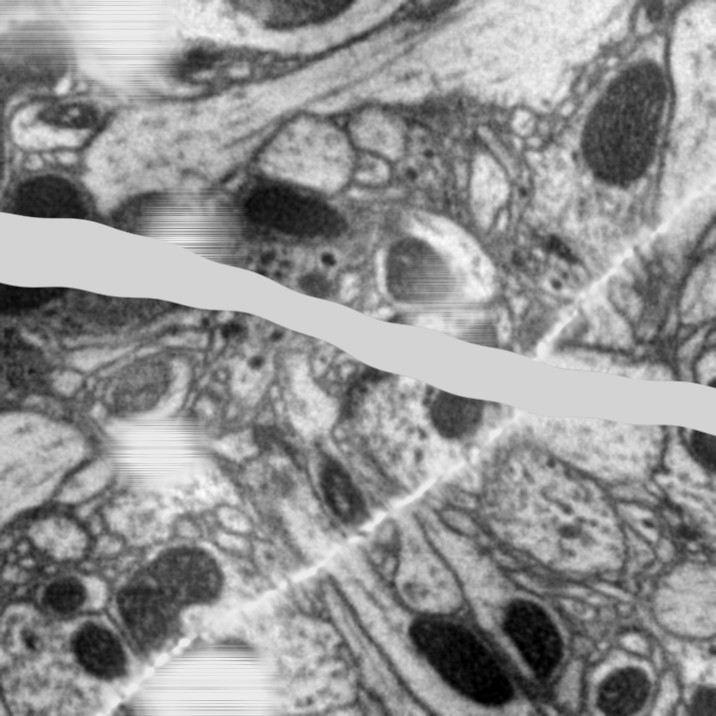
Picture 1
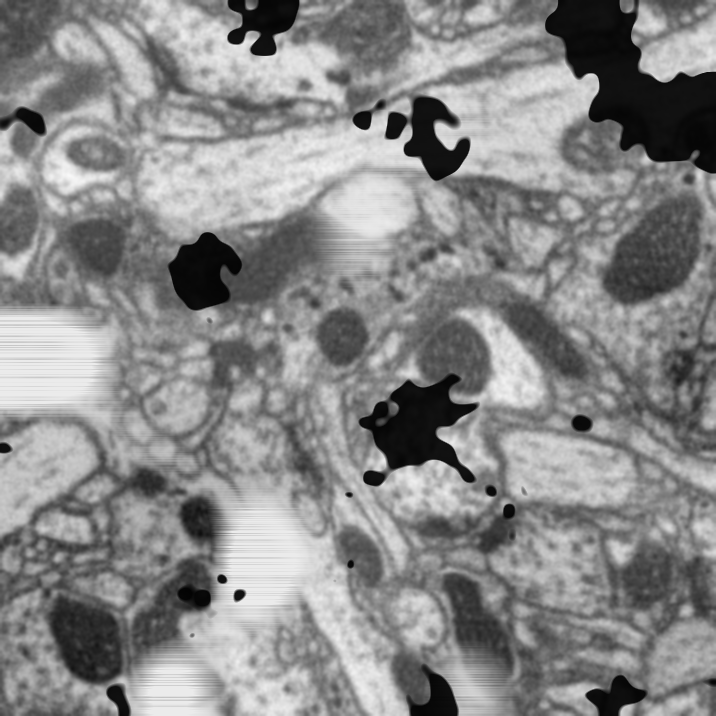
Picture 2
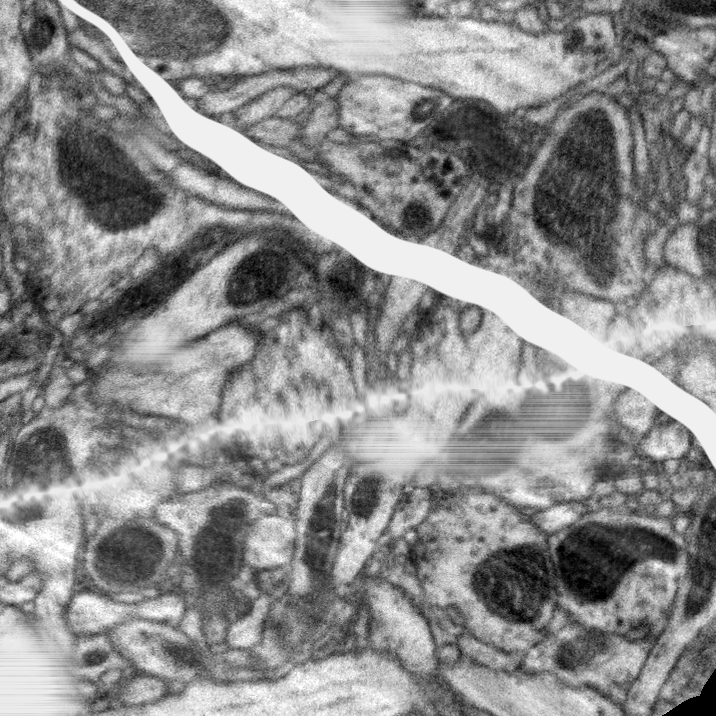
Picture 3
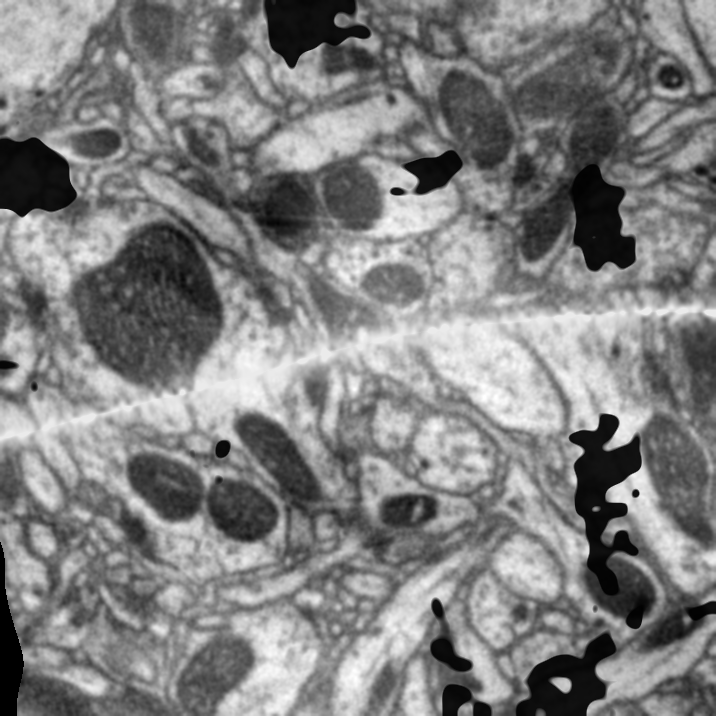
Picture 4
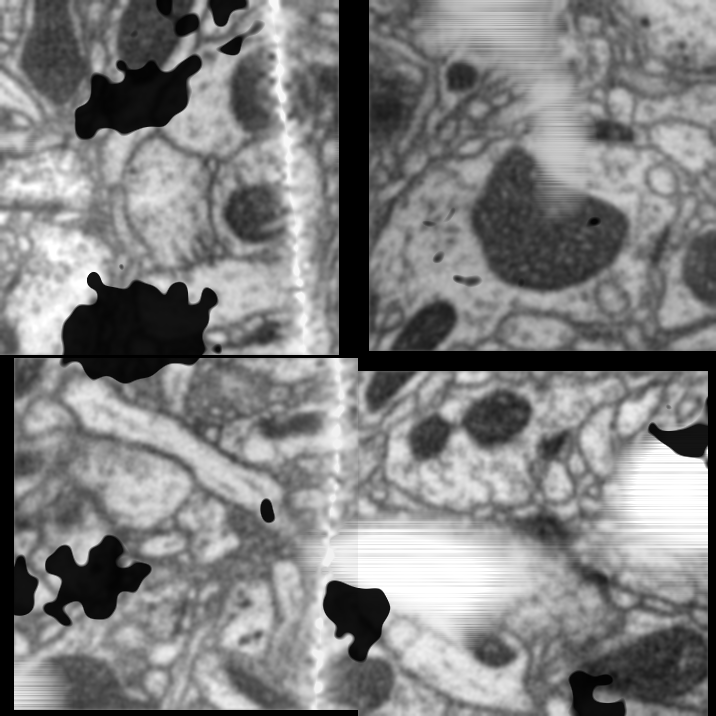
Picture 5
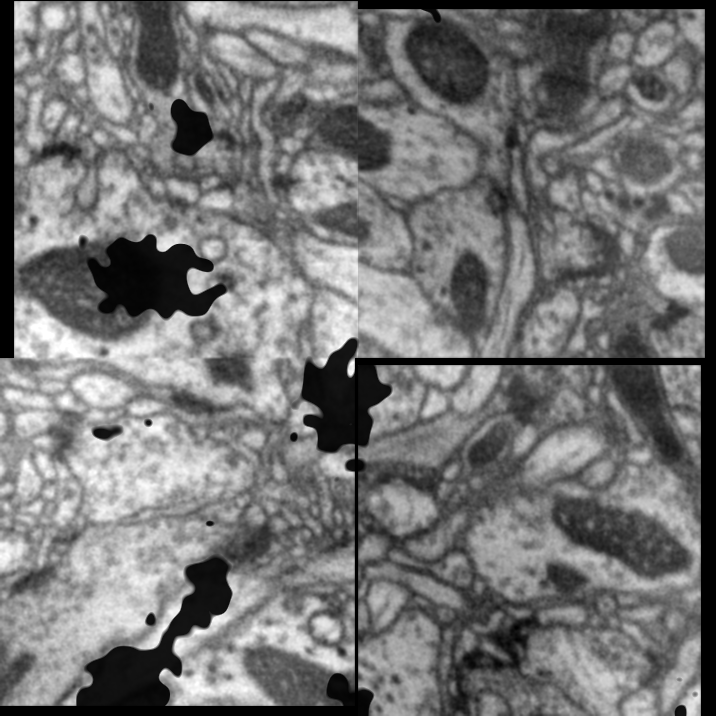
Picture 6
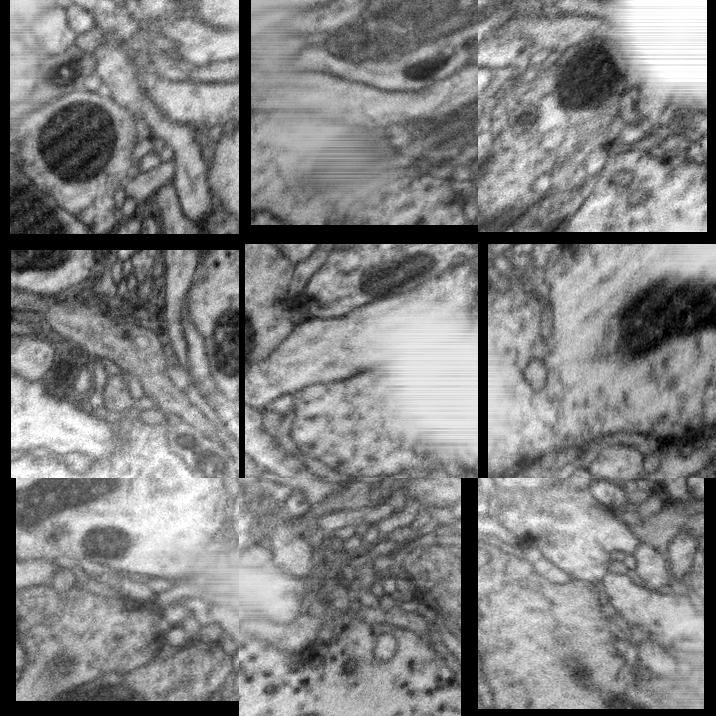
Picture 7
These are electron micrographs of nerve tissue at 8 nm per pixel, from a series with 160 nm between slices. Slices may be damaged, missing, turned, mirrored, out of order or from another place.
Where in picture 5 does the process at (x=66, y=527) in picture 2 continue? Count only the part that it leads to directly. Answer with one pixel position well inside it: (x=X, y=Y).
(x=632, y=412)

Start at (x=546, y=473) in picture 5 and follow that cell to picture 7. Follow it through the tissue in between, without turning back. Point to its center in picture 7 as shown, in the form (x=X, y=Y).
(x=668, y=619)

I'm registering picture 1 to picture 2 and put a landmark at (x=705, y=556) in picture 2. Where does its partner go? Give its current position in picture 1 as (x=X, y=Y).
(x=690, y=502)

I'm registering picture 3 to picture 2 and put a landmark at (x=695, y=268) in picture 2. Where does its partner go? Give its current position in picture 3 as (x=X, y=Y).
(x=44, y=178)

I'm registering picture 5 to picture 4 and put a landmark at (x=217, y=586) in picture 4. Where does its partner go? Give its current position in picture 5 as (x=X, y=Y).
(x=446, y=521)

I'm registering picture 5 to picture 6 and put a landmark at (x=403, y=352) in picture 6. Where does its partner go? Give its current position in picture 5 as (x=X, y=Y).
(x=230, y=326)

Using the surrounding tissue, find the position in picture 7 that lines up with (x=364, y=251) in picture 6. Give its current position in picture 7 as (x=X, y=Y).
(x=345, y=298)

